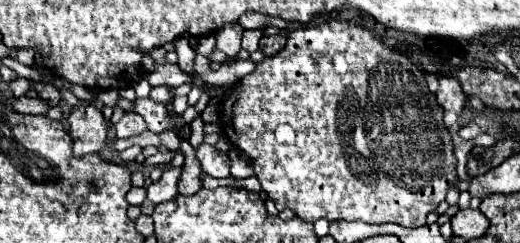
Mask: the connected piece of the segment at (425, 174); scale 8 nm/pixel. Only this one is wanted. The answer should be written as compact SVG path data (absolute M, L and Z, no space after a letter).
M329 21L317 27L309 29L297 29L291 31L287 37L287 45L273 57L265 57L261 63L257 63L255 71L239 79L225 95L223 99L223 127L225 135L231 145L237 145L239 151L243 151L247 157L251 157L255 177L259 179L263 191L269 195L269 199L275 201L277 211L291 209L301 217L303 221L315 223L321 217L327 217L329 221L363 221L369 225L381 225L381 223L397 223L403 227L423 227L427 225L427 215L437 209L437 205L445 199L447 189L457 179L455 165L457 159L453 155L453 143L451 135L443 123L443 109L437 103L435 95L427 89L427 81L423 75L423 69L415 65L401 49L387 45L381 37L373 35L361 25L353 25L349 21Z

